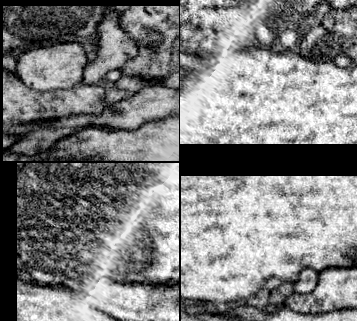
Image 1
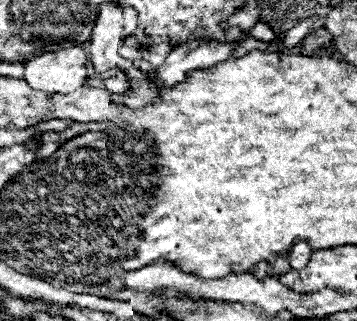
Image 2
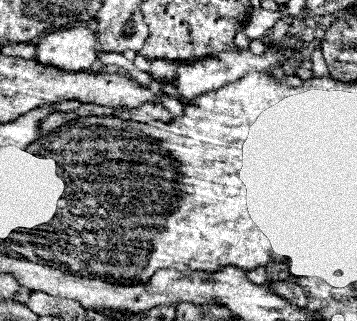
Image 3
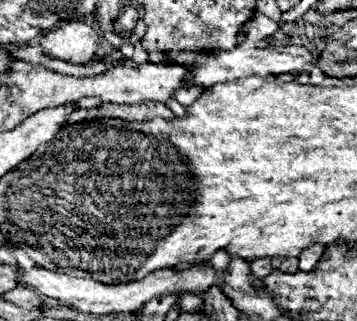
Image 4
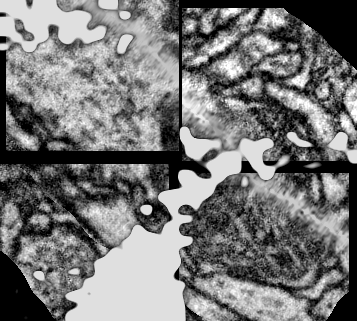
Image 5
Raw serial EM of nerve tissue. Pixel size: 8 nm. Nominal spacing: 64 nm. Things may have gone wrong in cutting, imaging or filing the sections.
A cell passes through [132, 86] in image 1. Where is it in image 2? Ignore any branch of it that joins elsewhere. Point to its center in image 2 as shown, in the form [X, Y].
[132, 53]

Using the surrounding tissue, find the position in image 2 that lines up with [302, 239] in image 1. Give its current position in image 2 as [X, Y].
[296, 216]

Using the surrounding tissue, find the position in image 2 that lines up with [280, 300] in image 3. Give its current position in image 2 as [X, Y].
[283, 291]

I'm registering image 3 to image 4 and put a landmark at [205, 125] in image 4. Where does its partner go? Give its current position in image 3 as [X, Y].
[213, 128]

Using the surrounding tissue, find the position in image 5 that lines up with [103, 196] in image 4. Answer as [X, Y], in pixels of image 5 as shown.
[243, 202]

